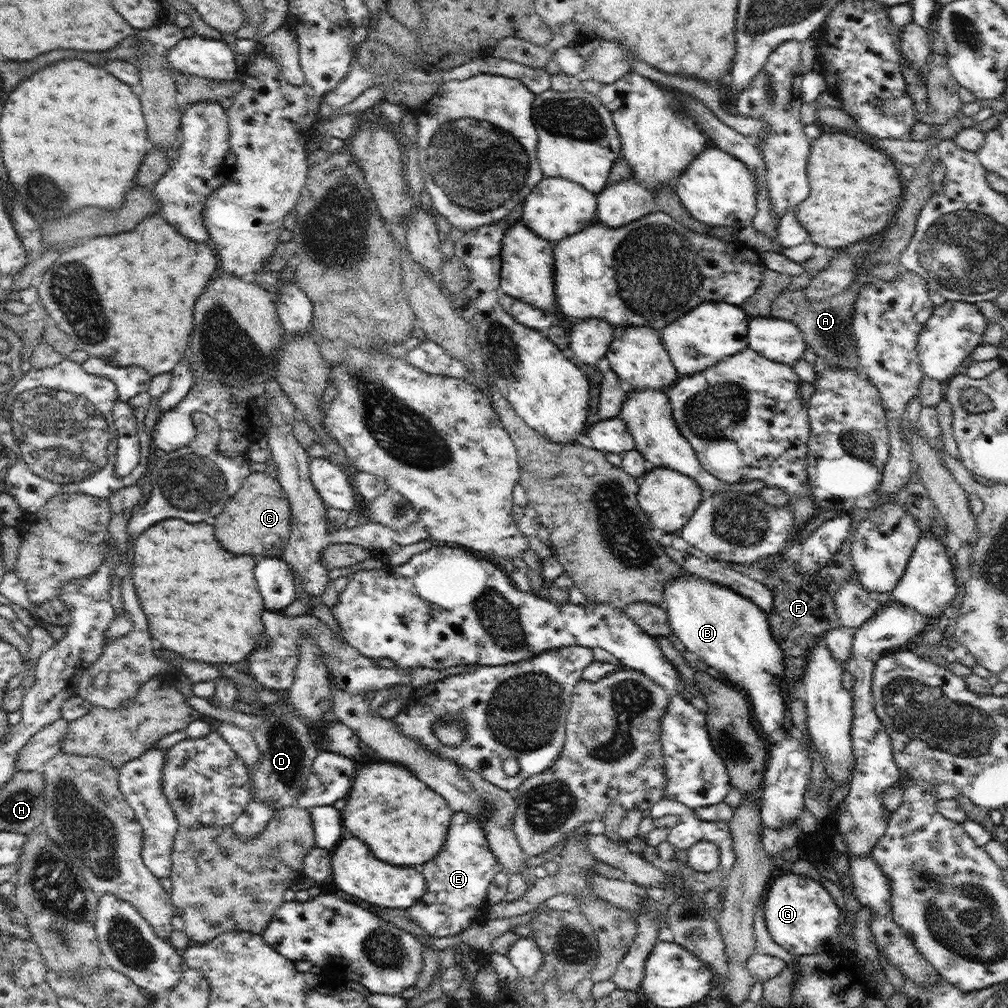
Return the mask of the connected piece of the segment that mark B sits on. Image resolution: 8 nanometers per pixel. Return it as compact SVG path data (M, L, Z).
M691 572L665 584L663 607L668 613L670 630L680 643L707 665L718 669L723 679L749 697L754 716L766 736L778 734L788 707L784 692L784 651L770 632L766 613L732 588Z

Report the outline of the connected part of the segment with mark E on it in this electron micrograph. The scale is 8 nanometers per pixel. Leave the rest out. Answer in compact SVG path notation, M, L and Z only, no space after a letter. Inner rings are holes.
M455 812L443 847L423 867L422 875L427 886L425 893L406 911L429 936L456 936L468 930L472 924L485 921L489 906L486 902L488 886L503 869L489 849L486 833L479 820L472 818L467 812Z

